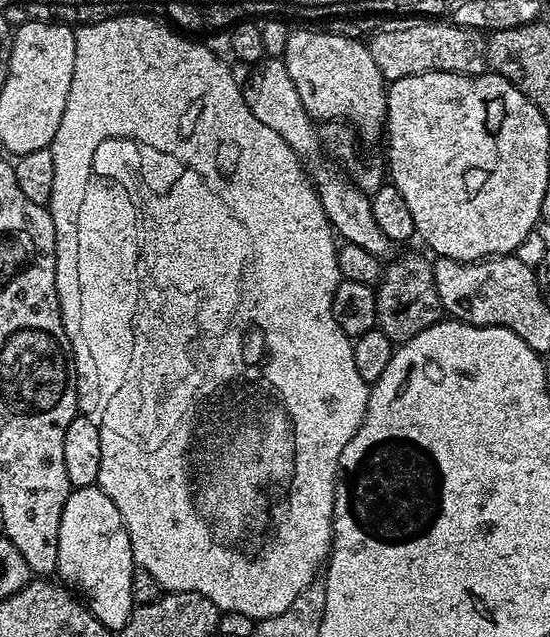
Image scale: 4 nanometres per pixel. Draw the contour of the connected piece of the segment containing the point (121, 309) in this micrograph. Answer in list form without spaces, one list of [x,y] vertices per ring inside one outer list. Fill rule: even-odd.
[[[147,16],[113,17],[109,21],[96,24],[82,24],[75,28],[75,61],[73,62],[73,82],[69,86],[69,98],[65,102],[65,114],[61,114],[61,126],[51,143],[53,154],[53,194],[49,211],[55,227],[55,269],[57,270],[57,294],[59,295],[59,312],[63,316],[63,325],[71,339],[71,354],[75,357],[75,389],[79,395],[78,411],[88,416],[95,423],[101,434],[101,470],[98,487],[104,494],[113,498],[113,506],[123,519],[127,528],[135,563],[143,568],[167,592],[196,592],[209,602],[213,602],[220,613],[236,612],[249,614],[254,620],[268,620],[295,605],[301,590],[308,588],[320,575],[328,559],[335,526],[335,498],[337,495],[337,477],[341,469],[339,459],[357,434],[367,413],[369,386],[357,374],[357,362],[353,362],[353,340],[346,336],[333,318],[333,294],[340,282],[337,240],[333,235],[330,221],[322,208],[315,187],[308,179],[304,167],[286,142],[274,130],[259,122],[246,105],[241,94],[241,84],[235,76],[203,44],[194,44],[194,39],[184,38],[174,27],[166,23],[158,24]]]

